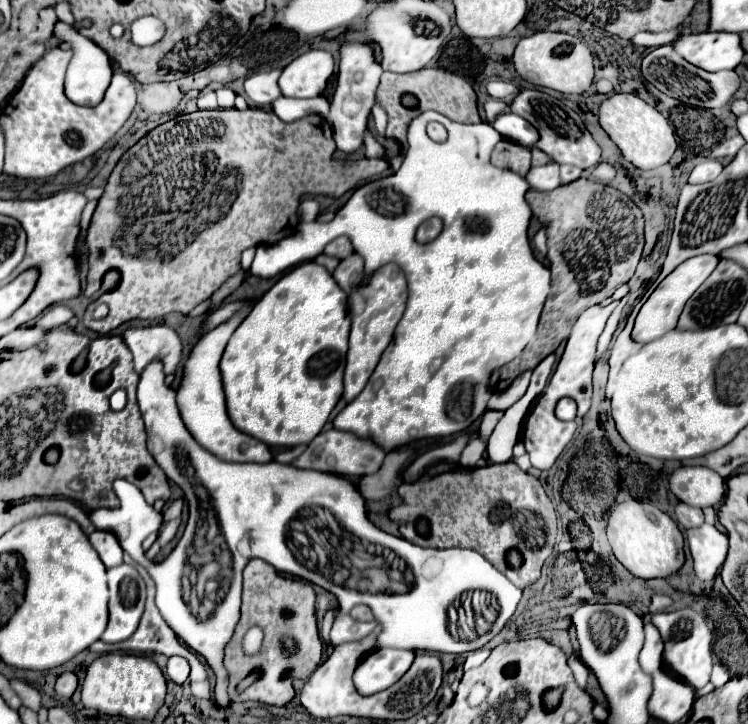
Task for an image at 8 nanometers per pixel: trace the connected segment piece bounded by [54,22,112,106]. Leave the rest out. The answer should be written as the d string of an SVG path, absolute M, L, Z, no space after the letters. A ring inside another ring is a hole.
M58 22L56 24L56 30L54 34L68 42L74 50L74 56L72 56L72 62L68 66L68 72L66 72L66 96L74 102L74 104L80 104L80 106L96 106L102 102L104 98L104 92L106 88L110 86L110 80L112 80L112 66L110 66L110 58L108 54L96 46L92 40L84 38L82 34L78 34L72 26L64 24L64 22Z

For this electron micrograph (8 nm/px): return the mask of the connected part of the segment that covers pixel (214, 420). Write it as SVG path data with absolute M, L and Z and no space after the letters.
M250 308L240 310L228 322L220 324L218 328L214 328L206 336L202 336L202 340L194 346L194 350L190 352L190 358L184 364L184 378L182 378L182 384L178 388L176 398L178 398L178 408L180 408L184 424L188 426L190 434L196 438L196 442L200 442L200 446L204 446L208 452L216 454L224 462L258 462L258 464L266 464L266 462L272 462L270 448L264 442L240 432L230 422L228 412L226 412L226 402L224 402L220 370L218 370L218 362L222 358L222 352L224 352L224 348L226 348L226 344L232 336L232 332L240 326L240 322L244 320L244 316L248 312L250 312Z

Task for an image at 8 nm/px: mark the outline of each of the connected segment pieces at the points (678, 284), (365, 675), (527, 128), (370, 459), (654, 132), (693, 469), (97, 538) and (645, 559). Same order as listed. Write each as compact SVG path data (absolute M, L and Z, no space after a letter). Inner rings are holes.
M702 254L702 256L694 256L686 262L682 262L674 272L670 272L662 284L652 292L652 296L646 300L646 304L640 308L638 316L636 316L636 324L632 330L632 338L640 344L648 344L660 336L664 336L666 332L676 328L678 316L682 314L684 304L688 302L688 298L700 288L700 284L714 272L714 268L718 266L720 258L714 254Z
M382 648L368 654L354 674L356 690L362 696L370 696L390 688L412 666L414 658L414 652L396 648Z
M500 114L496 118L496 122L492 124L504 138L510 138L512 142L518 142L522 146L534 146L536 138L538 138L538 130L526 122L524 118L520 118L518 114Z
M332 428L328 432L318 434L310 442L310 446L304 450L304 454L292 462L292 466L322 470L322 472L332 472L332 474L342 474L342 476L366 476L366 474L374 474L380 470L384 456L386 456L386 452L380 446L376 446L374 442L362 440L350 432Z
M612 94L608 100L604 100L600 106L600 126L622 150L624 158L640 170L652 170L666 164L678 146L672 124L636 94Z
M682 466L670 476L670 490L686 504L706 508L726 494L726 480L704 466Z
M96 530L90 534L90 542L92 546L98 550L102 562L106 568L114 568L118 564L122 564L122 556L124 556L124 550L118 542L118 538L112 534L112 532L106 532L106 530Z
M628 500L610 508L608 540L614 556L638 578L668 578L684 564L684 536L676 522L656 506L640 500Z

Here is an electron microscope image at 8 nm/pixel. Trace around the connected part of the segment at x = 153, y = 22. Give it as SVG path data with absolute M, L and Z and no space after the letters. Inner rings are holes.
M142 16L131 25L131 41L136 46L152 46L164 36L164 22L154 16Z

